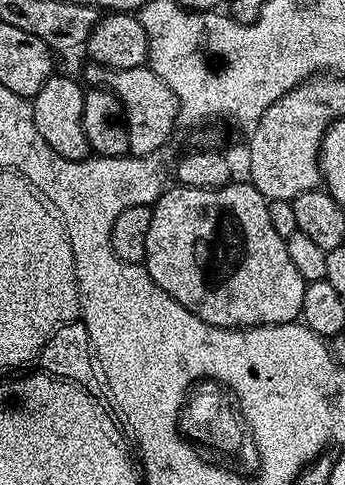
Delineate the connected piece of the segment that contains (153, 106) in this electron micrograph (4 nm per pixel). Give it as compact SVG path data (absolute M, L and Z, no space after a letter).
M148 66L140 68L119 68L108 73L107 87L119 98L125 118L125 129L129 135L129 152L134 157L150 156L165 148L173 127L178 127L181 103L176 94Z

